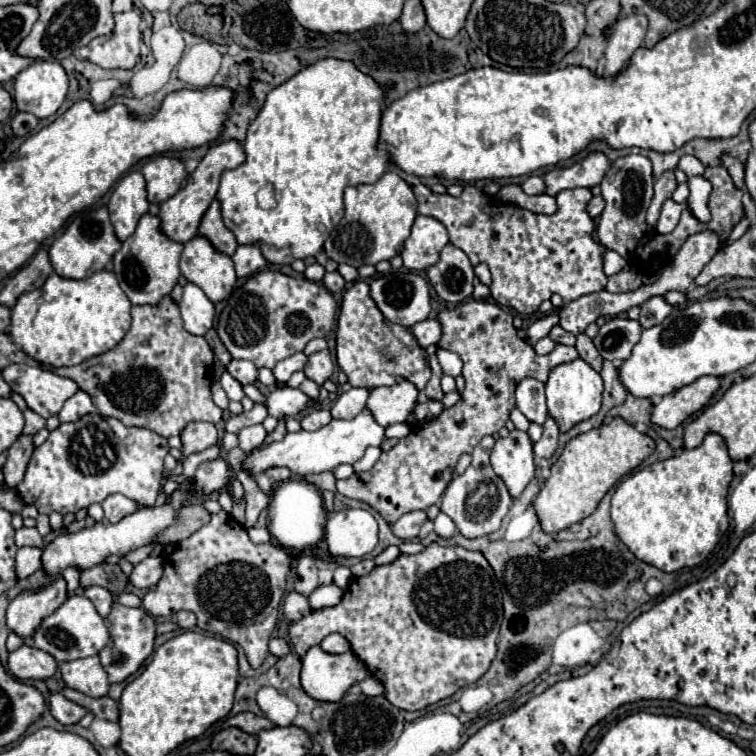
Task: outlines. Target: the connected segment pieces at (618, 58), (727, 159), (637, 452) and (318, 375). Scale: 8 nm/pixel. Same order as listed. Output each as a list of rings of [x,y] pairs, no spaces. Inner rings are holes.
[[[633,14],[621,18],[613,26],[613,34],[609,36],[609,44],[605,50],[605,72],[603,74],[617,74],[623,70],[625,62],[631,58],[631,54],[643,46],[645,32],[647,32],[647,16]]]
[[[723,156],[723,164],[725,164],[725,168],[729,170],[729,174],[731,174],[731,178],[733,178],[733,182],[735,182],[735,186],[737,188],[741,188],[741,190],[745,190],[745,180],[743,180],[743,174],[745,174],[745,170],[743,170],[743,164],[739,162],[739,160],[735,160],[733,156]]]
[[[613,418],[609,424],[593,428],[585,434],[571,438],[557,462],[551,466],[551,474],[545,480],[541,492],[533,500],[541,530],[547,534],[557,534],[575,522],[587,518],[609,488],[625,474],[635,470],[645,458],[655,450],[655,442],[629,426],[623,418]]]
[[[321,350],[309,356],[307,364],[305,364],[305,376],[311,378],[313,382],[317,382],[319,386],[331,378],[333,374],[333,362],[331,362],[331,354],[329,350]]]

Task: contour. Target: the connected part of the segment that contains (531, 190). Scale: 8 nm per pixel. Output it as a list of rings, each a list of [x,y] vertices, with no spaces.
[[[529,176],[523,184],[521,184],[523,192],[525,194],[543,194],[545,192],[545,184],[543,184],[543,178],[541,176]]]

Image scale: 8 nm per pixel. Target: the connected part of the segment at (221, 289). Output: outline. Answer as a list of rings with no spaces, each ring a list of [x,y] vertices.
[[[199,234],[185,242],[181,272],[189,282],[197,284],[211,302],[223,300],[237,282],[233,260]]]

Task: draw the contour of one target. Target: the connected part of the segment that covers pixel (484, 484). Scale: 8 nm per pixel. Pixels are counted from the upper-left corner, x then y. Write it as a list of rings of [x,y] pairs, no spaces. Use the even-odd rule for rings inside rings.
[[[485,436],[477,444],[477,448],[473,450],[473,462],[469,464],[465,474],[455,476],[449,482],[449,486],[443,494],[443,500],[441,500],[441,512],[445,512],[457,524],[457,530],[465,538],[479,538],[479,536],[499,530],[503,516],[509,512],[509,508],[513,504],[513,498],[509,496],[505,482],[491,468],[489,454],[493,450],[493,444],[495,444],[493,436]]]

